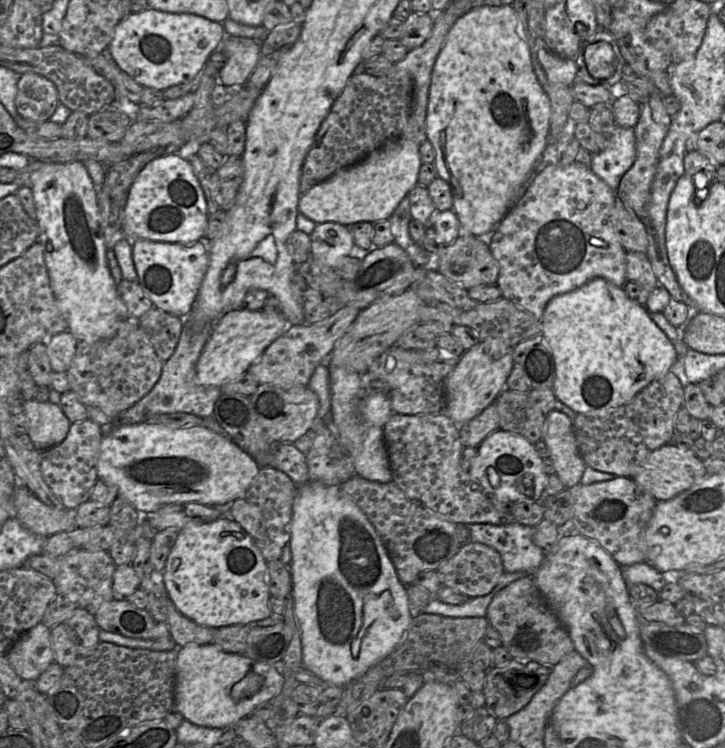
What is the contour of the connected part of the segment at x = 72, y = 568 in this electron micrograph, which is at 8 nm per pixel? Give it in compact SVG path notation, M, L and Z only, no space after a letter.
M71 550L67 554L57 558L56 575L52 579L57 594L66 596L78 608L84 608L92 615L105 602L114 599L112 590L112 576L116 566L106 551Z

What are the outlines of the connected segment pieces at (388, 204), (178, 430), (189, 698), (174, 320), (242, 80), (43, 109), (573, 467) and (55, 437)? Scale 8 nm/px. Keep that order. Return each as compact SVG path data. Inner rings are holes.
M405 138L387 142L360 162L340 169L301 195L298 211L315 223L337 222L345 226L390 219L401 200L417 185L422 165L419 148L417 143Z
M141 422L117 424L104 433L97 463L97 476L116 487L118 496L126 499L138 513L151 513L166 504L199 503L207 506L232 503L242 497L260 466L247 452L226 435L206 426L169 427Z
M187 644L178 648L174 676L174 705L182 717L198 726L231 728L260 704L271 701L283 689L285 677L278 665L270 665L227 653L218 646Z
M153 307L139 319L139 326L162 362L173 354L184 327L184 317L178 317Z
M223 34L215 51L224 54L225 62L219 71L221 83L225 86L245 85L257 65L260 56L260 42L245 37Z
M23 73L17 83L15 106L24 119L35 122L48 121L60 104L55 84L46 77Z
M553 409L546 415L543 441L550 450L555 474L566 488L578 484L583 476L584 462L573 430L572 420Z
M35 399L22 401L22 410L28 420L28 435L35 450L45 451L61 443L71 422L60 405Z

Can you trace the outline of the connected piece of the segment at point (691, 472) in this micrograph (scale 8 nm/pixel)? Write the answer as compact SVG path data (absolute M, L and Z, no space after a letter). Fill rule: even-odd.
M666 443L654 450L638 471L629 476L656 501L669 500L687 490L707 475L704 462L696 453L683 445Z

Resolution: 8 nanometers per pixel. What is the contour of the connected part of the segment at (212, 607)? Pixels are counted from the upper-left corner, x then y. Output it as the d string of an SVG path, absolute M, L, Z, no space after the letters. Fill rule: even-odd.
M221 516L209 523L190 522L179 529L162 570L166 595L183 616L202 627L221 628L247 625L263 620L272 612L269 607L267 562L251 536L229 516Z

